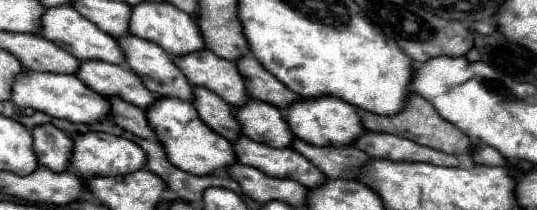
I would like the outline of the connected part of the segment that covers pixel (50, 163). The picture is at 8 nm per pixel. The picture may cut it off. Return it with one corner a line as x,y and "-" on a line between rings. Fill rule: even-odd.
50,123
34,127
32,137
40,165
54,173
64,173
70,165
70,149
74,149
72,139

